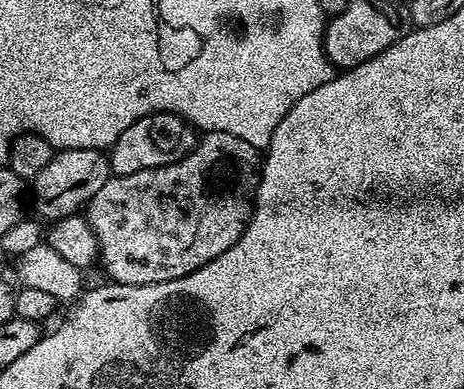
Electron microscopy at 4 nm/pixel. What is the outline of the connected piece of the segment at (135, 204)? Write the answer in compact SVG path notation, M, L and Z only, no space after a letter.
M219 131L205 132L195 142L194 148L180 161L176 161L172 165L164 165L156 169L140 169L140 173L111 175L108 181L104 181L104 185L98 190L96 197L92 197L92 201L86 204L84 208L86 220L90 223L92 233L98 242L100 267L106 270L105 278L109 282L119 283L120 285L136 285L137 287L140 285L156 285L157 283L176 281L180 277L188 277L188 273L196 273L196 269L208 265L208 261L216 261L216 257L220 257L220 253L232 249L232 245L236 245L236 241L240 241L244 229L250 223L250 217L254 214L254 197L259 178L259 148L252 146L251 143L240 137L232 137L232 133L220 133Z

